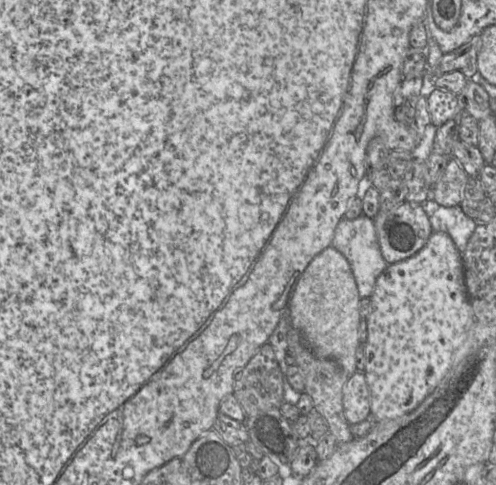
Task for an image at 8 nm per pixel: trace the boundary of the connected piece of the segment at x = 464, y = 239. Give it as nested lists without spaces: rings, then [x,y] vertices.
[[[430,198],[420,204],[428,216],[433,232],[447,233],[459,252],[463,253],[476,229],[476,220],[468,217],[460,205],[443,207]]]

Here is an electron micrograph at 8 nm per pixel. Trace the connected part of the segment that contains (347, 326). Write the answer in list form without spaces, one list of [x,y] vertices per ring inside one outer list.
[[[332,246],[324,249],[309,263],[288,299],[287,315],[291,327],[300,333],[314,355],[334,361],[349,376],[357,371],[360,299],[348,260]]]

